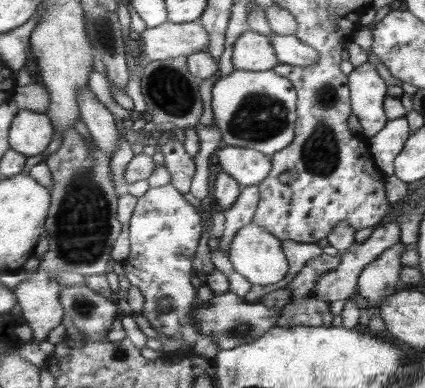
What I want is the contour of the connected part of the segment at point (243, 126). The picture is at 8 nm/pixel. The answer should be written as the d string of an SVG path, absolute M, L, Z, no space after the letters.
M233 70L233 73L220 76L212 89L212 110L215 123L222 133L222 142L227 146L249 147L272 157L285 150L295 138L297 93L291 81L278 72Z

